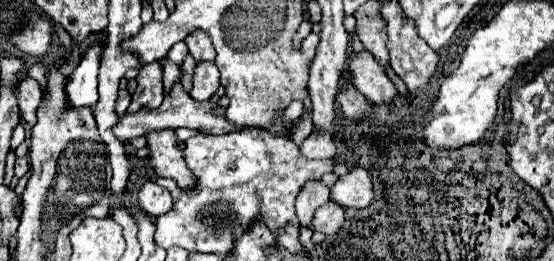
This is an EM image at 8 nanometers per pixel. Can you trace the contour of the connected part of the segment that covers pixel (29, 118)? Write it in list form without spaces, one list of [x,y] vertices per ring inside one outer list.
[[[24,76],[20,80],[20,84],[18,84],[18,104],[20,104],[22,120],[28,126],[34,126],[36,124],[36,108],[40,104],[40,98],[42,98],[40,84],[36,80]]]

